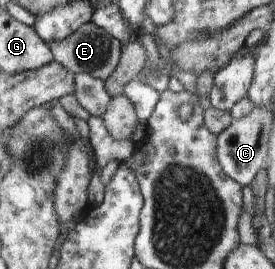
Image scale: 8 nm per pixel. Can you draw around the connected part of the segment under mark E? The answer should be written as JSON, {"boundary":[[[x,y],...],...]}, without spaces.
{"boundary":[[[91,20],[79,26],[70,36],[58,42],[49,42],[54,61],[59,62],[67,68],[73,75],[78,73],[88,73],[94,78],[108,80],[108,77],[115,71],[116,65],[121,57],[122,44],[116,40],[109,32],[96,26]]]}

